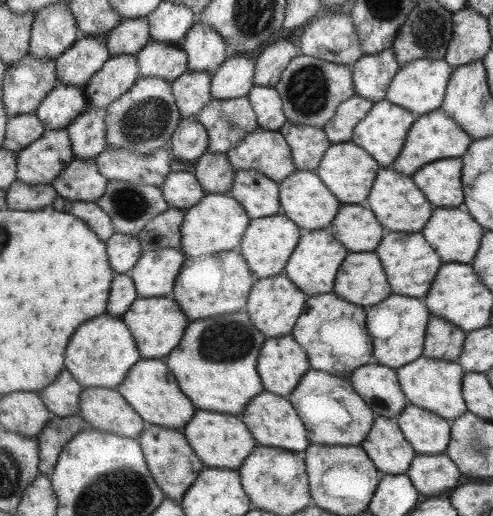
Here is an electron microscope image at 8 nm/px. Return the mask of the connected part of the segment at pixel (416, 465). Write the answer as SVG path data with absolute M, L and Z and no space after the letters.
M445 453L436 455L415 454L405 473L416 491L424 495L446 493L456 487L460 472Z

